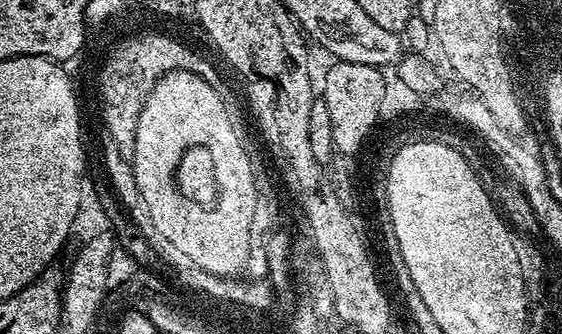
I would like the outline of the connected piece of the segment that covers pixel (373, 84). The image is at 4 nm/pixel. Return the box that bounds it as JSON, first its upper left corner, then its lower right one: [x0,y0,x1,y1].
[321,60,387,155]

